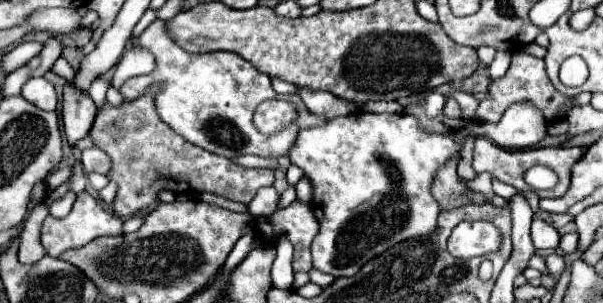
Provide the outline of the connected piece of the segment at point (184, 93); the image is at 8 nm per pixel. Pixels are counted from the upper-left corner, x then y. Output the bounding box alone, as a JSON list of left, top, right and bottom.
[120,20,326,158]

